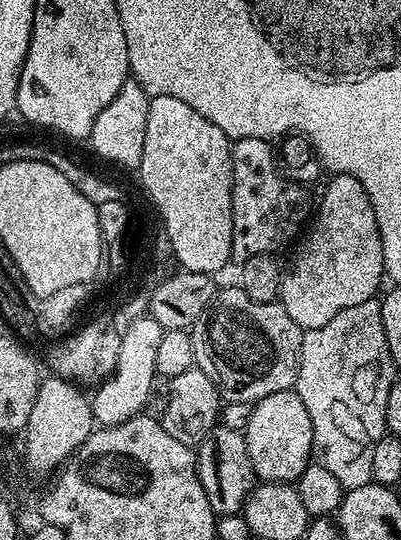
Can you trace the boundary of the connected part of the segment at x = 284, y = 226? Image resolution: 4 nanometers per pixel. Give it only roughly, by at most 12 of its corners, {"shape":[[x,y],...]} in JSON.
{"shape":[[264,137],[232,142],[232,260],[277,255],[306,190]]}

